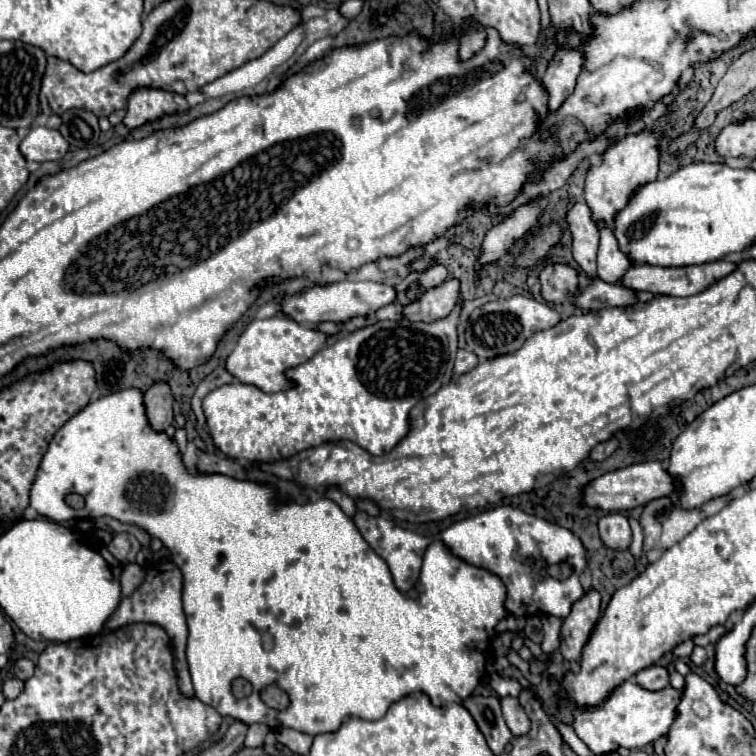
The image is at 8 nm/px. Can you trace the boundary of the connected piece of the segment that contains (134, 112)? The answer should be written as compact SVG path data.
M137 88L127 98L123 124L127 128L137 128L153 118L159 118L167 112L187 110L189 104L185 96L161 88Z

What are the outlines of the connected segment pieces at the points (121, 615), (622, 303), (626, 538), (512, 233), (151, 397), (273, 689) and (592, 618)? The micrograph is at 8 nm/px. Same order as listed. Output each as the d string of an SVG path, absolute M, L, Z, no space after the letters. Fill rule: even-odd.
M169 564L163 568L173 568L173 572L169 570L159 570L157 576L157 568L149 570L147 580L143 582L143 586L131 596L131 598L123 598L117 612L109 618L107 622L107 630L125 626L127 622L155 622L157 626L163 626L167 630L167 634L171 634L171 642L173 642L173 650L175 650L175 670L179 670L179 686L183 686L183 694L191 694L193 696L193 686L191 686L191 678L189 678L189 670L187 670L187 662L185 662L185 642L187 642L187 620L185 620L185 612L183 612L183 604L181 604L181 592L183 592L183 574L175 564Z
M597 278L581 294L577 294L573 302L583 310L601 310L609 306L625 308L625 306L637 304L637 292L625 286L605 284L603 280Z
M611 512L599 520L599 534L611 550L627 550L631 546L631 526L621 512Z
M541 200L521 206L505 222L491 228L483 240L483 256L479 258L477 266L481 268L483 264L497 262L501 256L505 256L513 240L523 238L523 234L527 234L527 230L531 230L537 224L539 216L541 216Z
M151 386L151 390L145 392L143 404L151 428L157 432L165 432L173 422L173 396L169 386Z
M267 686L261 692L261 698L267 706L277 706L277 702L285 702L287 704L287 694L283 690L279 690L277 686Z
M591 588L583 594L583 598L579 598L573 604L571 614L567 618L563 618L559 650L565 660L579 662L581 648L585 646L587 638L591 636L595 622L599 620L599 614L601 614L601 596L595 588Z

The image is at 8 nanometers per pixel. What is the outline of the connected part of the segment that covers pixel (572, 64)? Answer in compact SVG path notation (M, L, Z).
M559 46L549 62L549 68L543 76L543 84L549 92L549 110L557 110L567 94L575 90L575 78L583 66L583 58L577 50L567 50Z

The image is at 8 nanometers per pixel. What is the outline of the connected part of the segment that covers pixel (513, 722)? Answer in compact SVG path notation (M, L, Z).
M507 696L507 698L501 698L501 706L503 706L503 708L501 708L501 710L503 710L503 718L505 718L511 734L513 734L513 736L523 736L523 734L527 734L531 722L529 722L525 710L521 708L519 700L513 698L513 696Z

